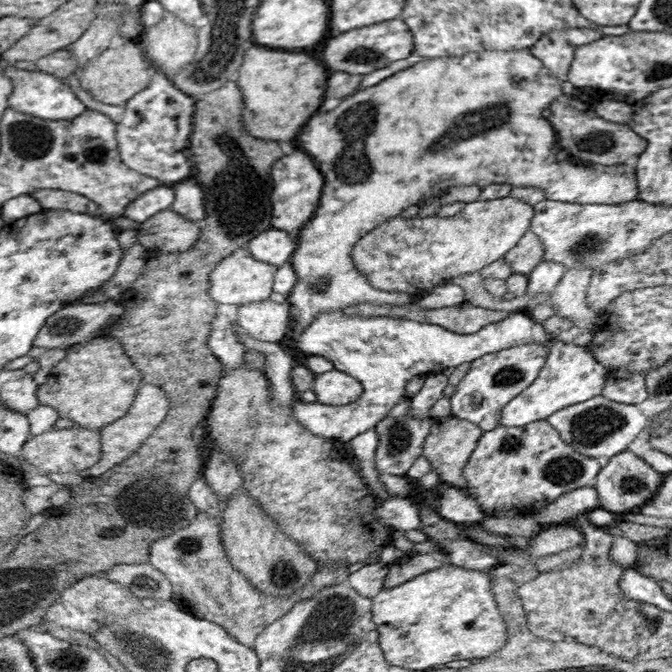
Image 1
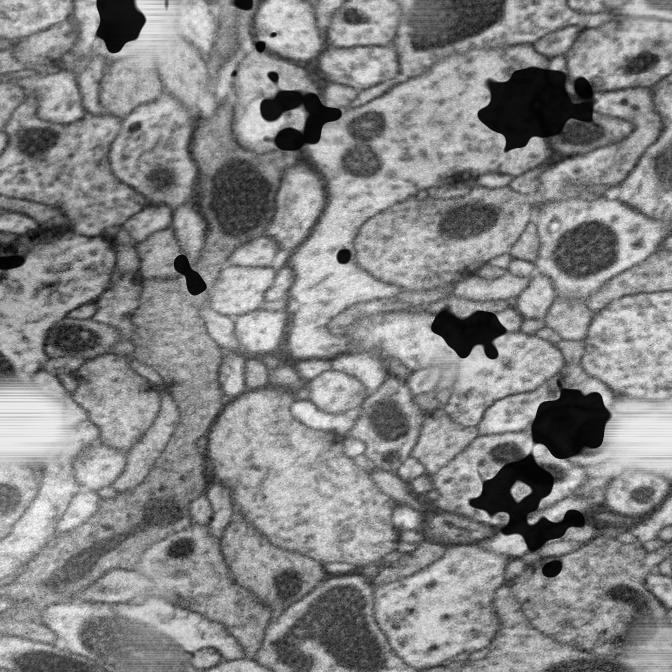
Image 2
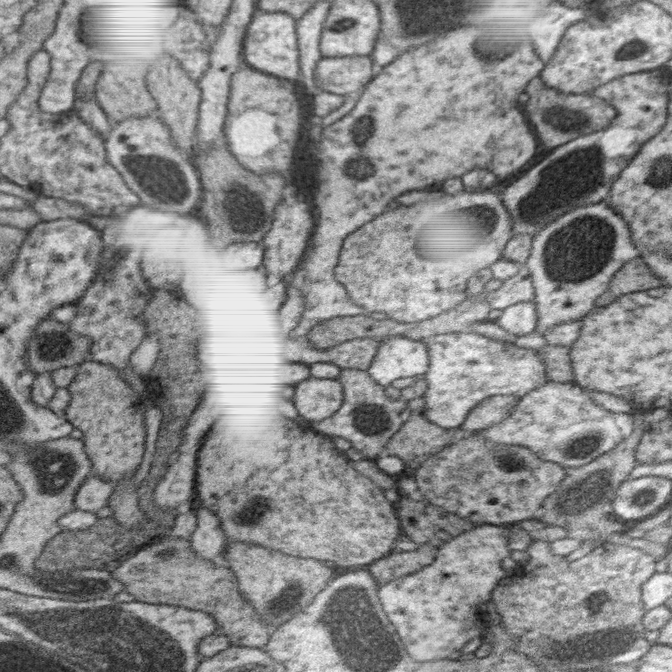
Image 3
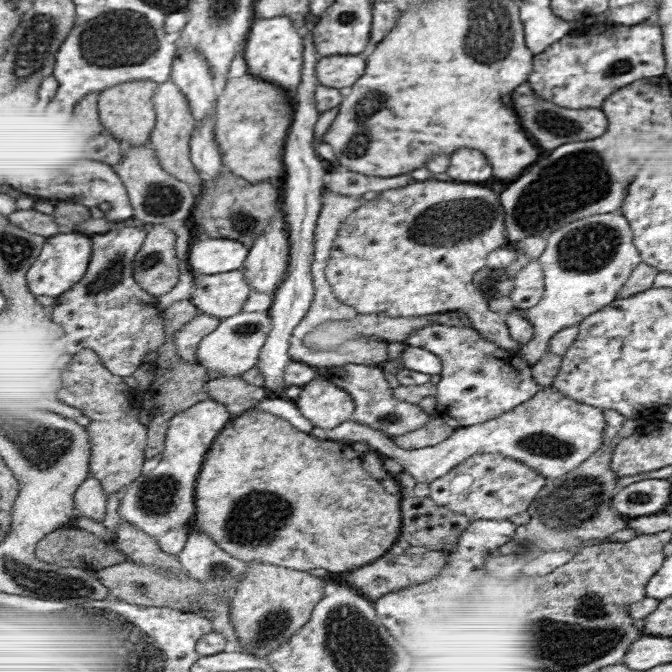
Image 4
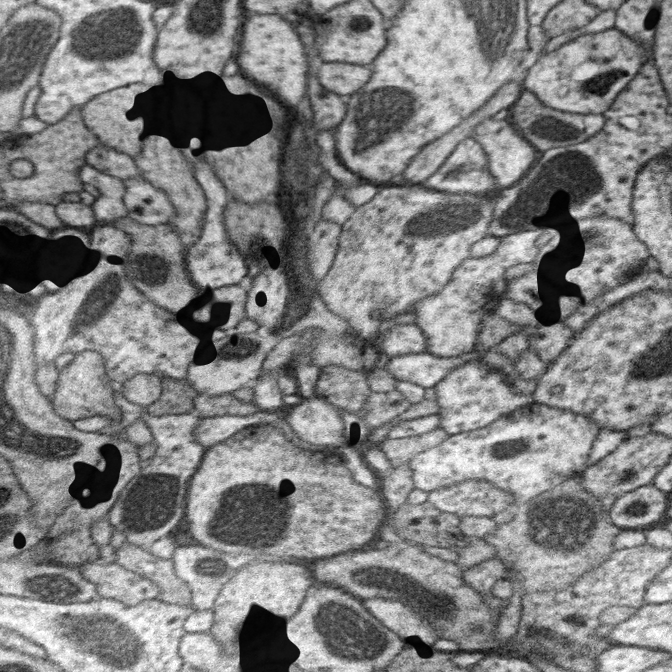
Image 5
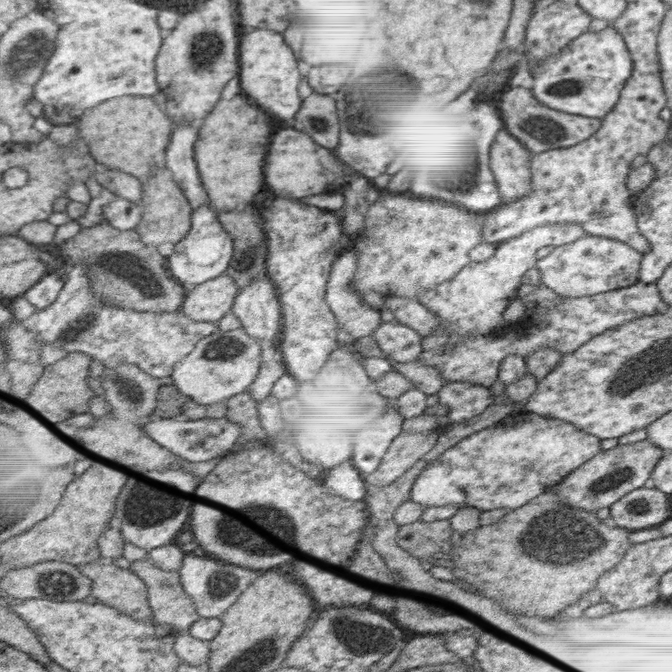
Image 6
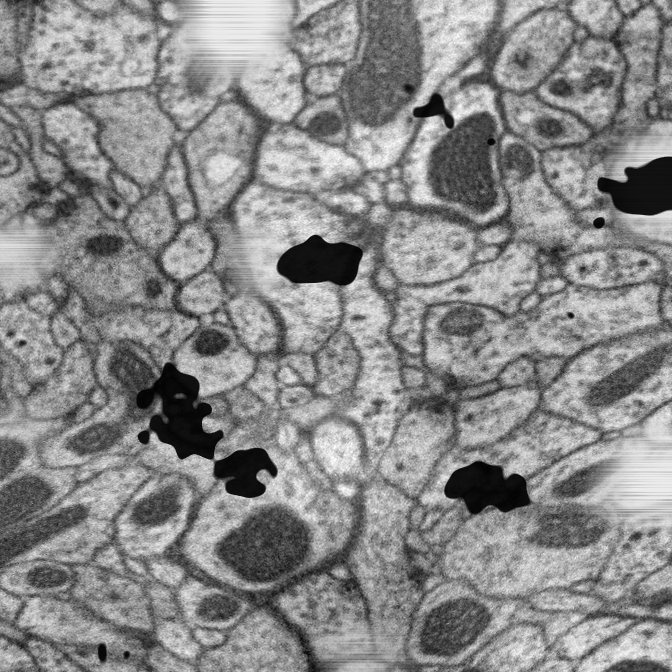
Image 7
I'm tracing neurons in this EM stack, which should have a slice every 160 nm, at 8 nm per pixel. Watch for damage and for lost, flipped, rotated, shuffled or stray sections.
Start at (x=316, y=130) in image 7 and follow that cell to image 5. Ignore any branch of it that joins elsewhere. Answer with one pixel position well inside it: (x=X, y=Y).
(x=329, y=110)

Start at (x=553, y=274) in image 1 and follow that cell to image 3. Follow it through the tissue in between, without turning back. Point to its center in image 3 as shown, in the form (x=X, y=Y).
(x=519, y=319)

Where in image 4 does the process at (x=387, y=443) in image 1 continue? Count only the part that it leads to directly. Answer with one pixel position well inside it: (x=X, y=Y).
(x=378, y=407)

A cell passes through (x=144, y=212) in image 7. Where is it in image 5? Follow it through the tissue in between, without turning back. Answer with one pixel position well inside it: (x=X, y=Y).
(x=166, y=166)

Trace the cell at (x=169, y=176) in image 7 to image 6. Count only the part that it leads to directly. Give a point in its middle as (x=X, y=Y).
(x=180, y=159)

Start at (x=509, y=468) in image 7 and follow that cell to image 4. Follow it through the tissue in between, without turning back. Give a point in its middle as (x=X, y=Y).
(x=556, y=435)

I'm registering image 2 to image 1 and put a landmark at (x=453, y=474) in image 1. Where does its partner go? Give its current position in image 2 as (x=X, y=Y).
(x=448, y=476)

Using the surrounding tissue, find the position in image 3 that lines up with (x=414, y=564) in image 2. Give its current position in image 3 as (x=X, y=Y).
(x=417, y=561)

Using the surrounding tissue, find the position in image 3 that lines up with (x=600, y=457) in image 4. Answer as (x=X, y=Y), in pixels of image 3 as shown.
(x=607, y=456)

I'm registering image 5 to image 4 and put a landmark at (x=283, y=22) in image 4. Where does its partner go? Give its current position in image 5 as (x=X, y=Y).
(x=283, y=17)

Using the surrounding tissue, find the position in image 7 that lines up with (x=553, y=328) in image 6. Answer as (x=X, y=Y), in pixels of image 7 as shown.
(x=562, y=324)

